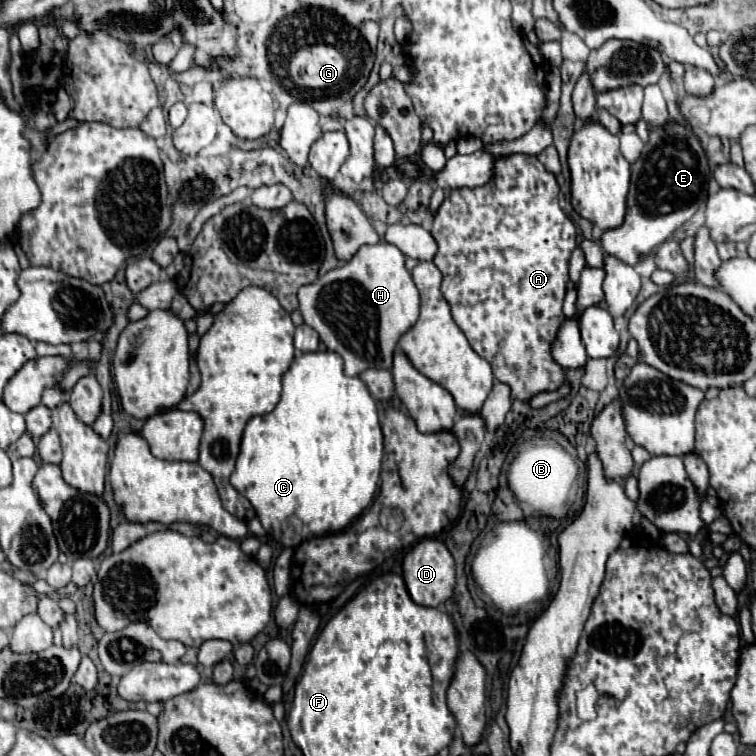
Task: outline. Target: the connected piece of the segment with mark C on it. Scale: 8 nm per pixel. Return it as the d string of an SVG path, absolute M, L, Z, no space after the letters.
M334 351L300 353L282 375L282 397L276 409L248 421L230 483L254 505L264 529L284 545L284 541L296 535L290 531L290 521L296 519L302 521L302 531L312 535L336 533L350 525L374 499L382 455L384 443L378 409L362 379L346 377L344 361Z

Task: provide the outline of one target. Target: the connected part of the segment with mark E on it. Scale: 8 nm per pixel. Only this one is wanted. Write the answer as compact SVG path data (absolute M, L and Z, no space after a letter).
M668 121L662 127L650 129L650 141L646 143L640 159L632 165L624 223L602 233L600 243L604 251L628 265L638 265L654 247L662 245L680 225L704 207L708 181L710 167L706 153L690 125L684 127Z

